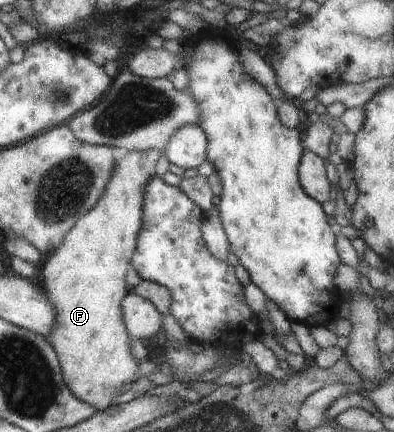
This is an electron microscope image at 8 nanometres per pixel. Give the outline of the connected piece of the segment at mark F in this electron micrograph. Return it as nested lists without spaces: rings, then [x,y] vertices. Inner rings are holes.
[[[160,148],[130,150],[114,162],[111,175],[99,200],[66,232],[61,244],[50,253],[42,271],[42,291],[55,310],[55,324],[47,339],[55,351],[61,378],[77,400],[82,400],[95,411],[112,406],[114,399],[130,386],[139,361],[131,354],[131,337],[126,333],[121,312],[121,301],[128,293],[126,272],[140,229],[143,187],[153,175],[156,160],[163,155]]]

